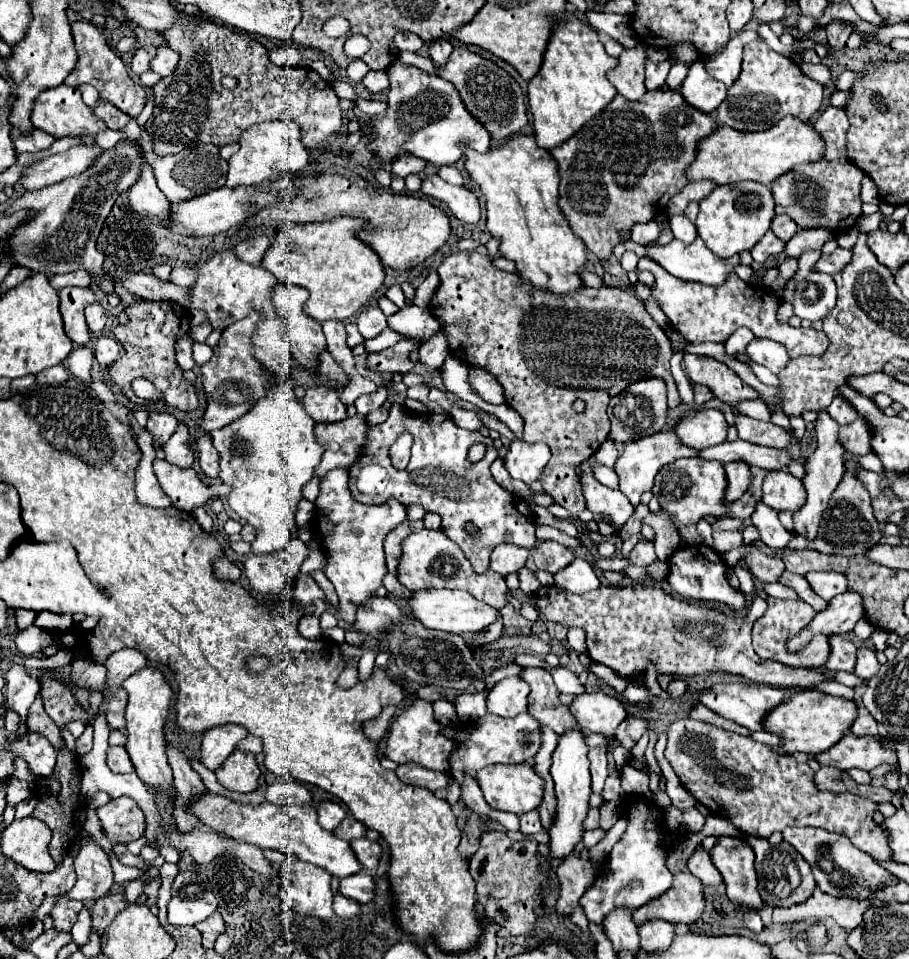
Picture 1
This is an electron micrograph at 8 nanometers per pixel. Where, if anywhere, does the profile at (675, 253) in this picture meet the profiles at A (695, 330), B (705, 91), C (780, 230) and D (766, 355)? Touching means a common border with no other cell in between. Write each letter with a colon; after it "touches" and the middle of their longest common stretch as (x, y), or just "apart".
A: touches (686, 279)
B: apart
C: apart
D: apart

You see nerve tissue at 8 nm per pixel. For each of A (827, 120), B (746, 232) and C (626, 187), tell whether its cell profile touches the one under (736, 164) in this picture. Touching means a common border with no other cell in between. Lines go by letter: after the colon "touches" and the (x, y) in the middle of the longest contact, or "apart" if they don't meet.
A: touches (807, 164)
B: touches (745, 180)
C: touches (697, 150)

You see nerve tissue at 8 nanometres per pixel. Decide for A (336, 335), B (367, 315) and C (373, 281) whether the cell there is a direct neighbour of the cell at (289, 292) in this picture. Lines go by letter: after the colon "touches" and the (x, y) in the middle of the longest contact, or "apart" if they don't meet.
A: touches (324, 335)
B: apart
C: touches (307, 298)

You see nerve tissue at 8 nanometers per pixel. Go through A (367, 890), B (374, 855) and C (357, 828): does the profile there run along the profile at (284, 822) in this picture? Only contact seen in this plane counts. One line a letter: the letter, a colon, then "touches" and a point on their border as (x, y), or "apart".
A: touches (351, 875)
B: touches (356, 856)
C: touches (341, 838)

